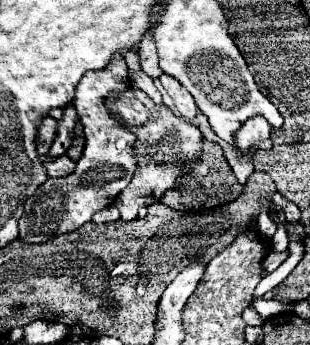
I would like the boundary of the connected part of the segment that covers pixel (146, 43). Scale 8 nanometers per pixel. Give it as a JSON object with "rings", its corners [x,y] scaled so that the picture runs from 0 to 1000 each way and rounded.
{"rings":[[[487,104],[461,110],[461,128],[448,139],[448,162],[455,162],[455,197],[487,220],[487,226],[513,226],[526,209],[513,197],[513,174],[506,174],[506,145],[500,145],[500,122],[487,116]]]}

